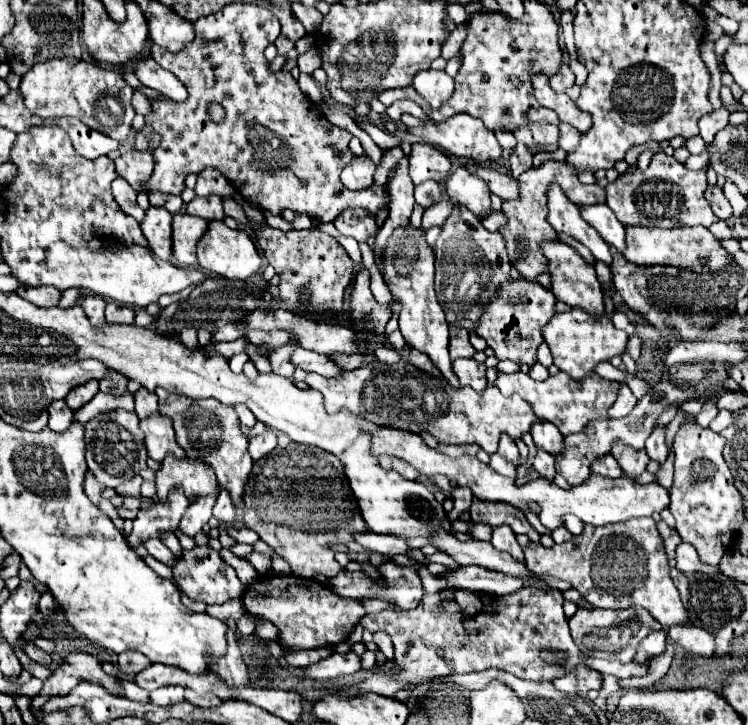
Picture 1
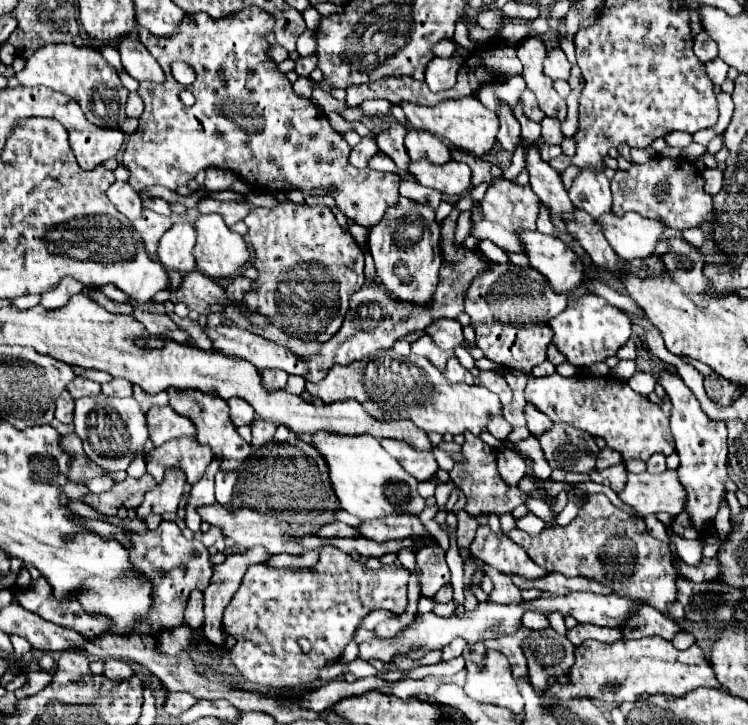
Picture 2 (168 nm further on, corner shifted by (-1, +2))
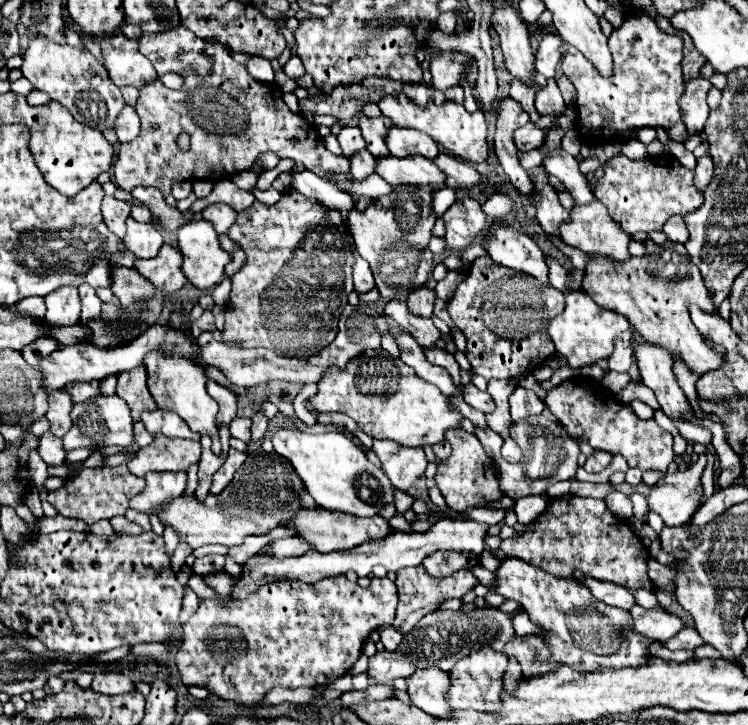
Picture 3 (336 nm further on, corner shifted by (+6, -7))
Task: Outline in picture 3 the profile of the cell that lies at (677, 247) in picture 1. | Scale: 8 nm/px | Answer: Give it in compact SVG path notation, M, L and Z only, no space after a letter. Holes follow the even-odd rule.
M601 202L573 208L571 220L561 224L561 238L565 244L579 248L583 252L589 252L589 254L603 254L613 260L631 260L631 254L629 254L631 234L623 232L623 228L619 228L619 224L611 220L611 216L607 214L607 208Z

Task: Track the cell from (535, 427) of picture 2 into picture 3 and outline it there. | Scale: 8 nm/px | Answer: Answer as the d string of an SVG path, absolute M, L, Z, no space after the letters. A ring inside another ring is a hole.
M521 386L511 394L509 404L511 404L513 422L521 422L521 420L527 420L533 416L541 416L541 412L545 408L543 402L535 396L535 392L521 388Z

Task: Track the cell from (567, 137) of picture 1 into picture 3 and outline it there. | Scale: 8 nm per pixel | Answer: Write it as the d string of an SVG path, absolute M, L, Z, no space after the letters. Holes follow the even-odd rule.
M527 124L515 132L515 142L521 152L529 152L533 148L539 148L545 142L545 132L541 128L535 128L535 124Z

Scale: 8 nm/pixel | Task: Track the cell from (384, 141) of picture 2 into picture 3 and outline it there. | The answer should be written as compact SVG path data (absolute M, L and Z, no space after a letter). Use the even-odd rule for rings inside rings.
M361 116L359 118L359 128L367 142L367 150L375 158L391 156L391 152L387 152L387 144L385 144L385 134L387 134L387 128L391 128L391 126L393 124L391 124L391 120L387 120L387 116L381 116L381 118Z

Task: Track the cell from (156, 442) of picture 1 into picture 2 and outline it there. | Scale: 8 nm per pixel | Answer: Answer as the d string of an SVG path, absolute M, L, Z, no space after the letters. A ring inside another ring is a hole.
M170 405L166 407L152 407L148 413L148 431L150 431L150 439L154 441L154 447L176 439L176 437L194 437L196 435L196 427L194 423L184 417L178 415Z

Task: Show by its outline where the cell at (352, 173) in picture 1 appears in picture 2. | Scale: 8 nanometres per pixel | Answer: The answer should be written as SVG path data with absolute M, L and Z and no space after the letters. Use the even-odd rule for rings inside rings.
M362 137L360 143L350 153L350 165L358 167L358 169L366 169L368 167L368 159L372 155L376 155L376 153L378 153L378 147L374 147L374 139Z

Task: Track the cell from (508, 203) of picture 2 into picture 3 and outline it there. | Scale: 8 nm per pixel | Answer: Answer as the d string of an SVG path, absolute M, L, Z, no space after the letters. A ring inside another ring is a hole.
M469 196L457 200L445 214L445 240L449 250L463 250L475 242L475 238L485 230L487 216L481 204Z

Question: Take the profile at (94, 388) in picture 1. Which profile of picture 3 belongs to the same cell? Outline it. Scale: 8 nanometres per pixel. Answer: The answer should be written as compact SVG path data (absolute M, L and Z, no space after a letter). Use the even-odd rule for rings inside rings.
M75 382L75 384L67 384L63 388L69 396L71 402L83 402L83 400L91 400L91 396L99 396L99 382Z

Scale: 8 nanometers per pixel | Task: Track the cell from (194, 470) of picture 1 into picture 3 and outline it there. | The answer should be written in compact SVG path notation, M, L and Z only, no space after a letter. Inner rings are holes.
M157 436L153 444L139 448L137 458L131 460L127 466L135 476L145 476L147 472L161 472L161 470L189 470L191 464L197 464L201 456L201 444L193 440L181 438L165 438Z

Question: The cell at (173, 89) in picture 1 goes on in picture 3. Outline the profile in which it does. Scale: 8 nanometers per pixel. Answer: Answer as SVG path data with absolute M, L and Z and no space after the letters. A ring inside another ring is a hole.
M113 32L111 36L107 36L107 40L101 42L101 50L105 68L113 84L143 88L143 84L151 84L151 80L157 78L151 62L143 54L139 54L137 42L127 40L121 32Z

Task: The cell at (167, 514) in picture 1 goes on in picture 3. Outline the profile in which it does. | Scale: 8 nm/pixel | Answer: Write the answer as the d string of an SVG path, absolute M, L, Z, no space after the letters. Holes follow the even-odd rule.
M151 472L145 476L145 480L147 480L145 490L133 496L129 500L129 506L139 512L151 514L153 510L165 508L171 500L183 494L187 472Z

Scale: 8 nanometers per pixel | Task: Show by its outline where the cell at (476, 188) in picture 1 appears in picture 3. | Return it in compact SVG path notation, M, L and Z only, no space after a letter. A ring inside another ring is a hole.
M407 156L407 158L379 158L375 172L385 178L391 186L411 184L415 188L431 188L431 194L445 188L445 174L423 156Z

